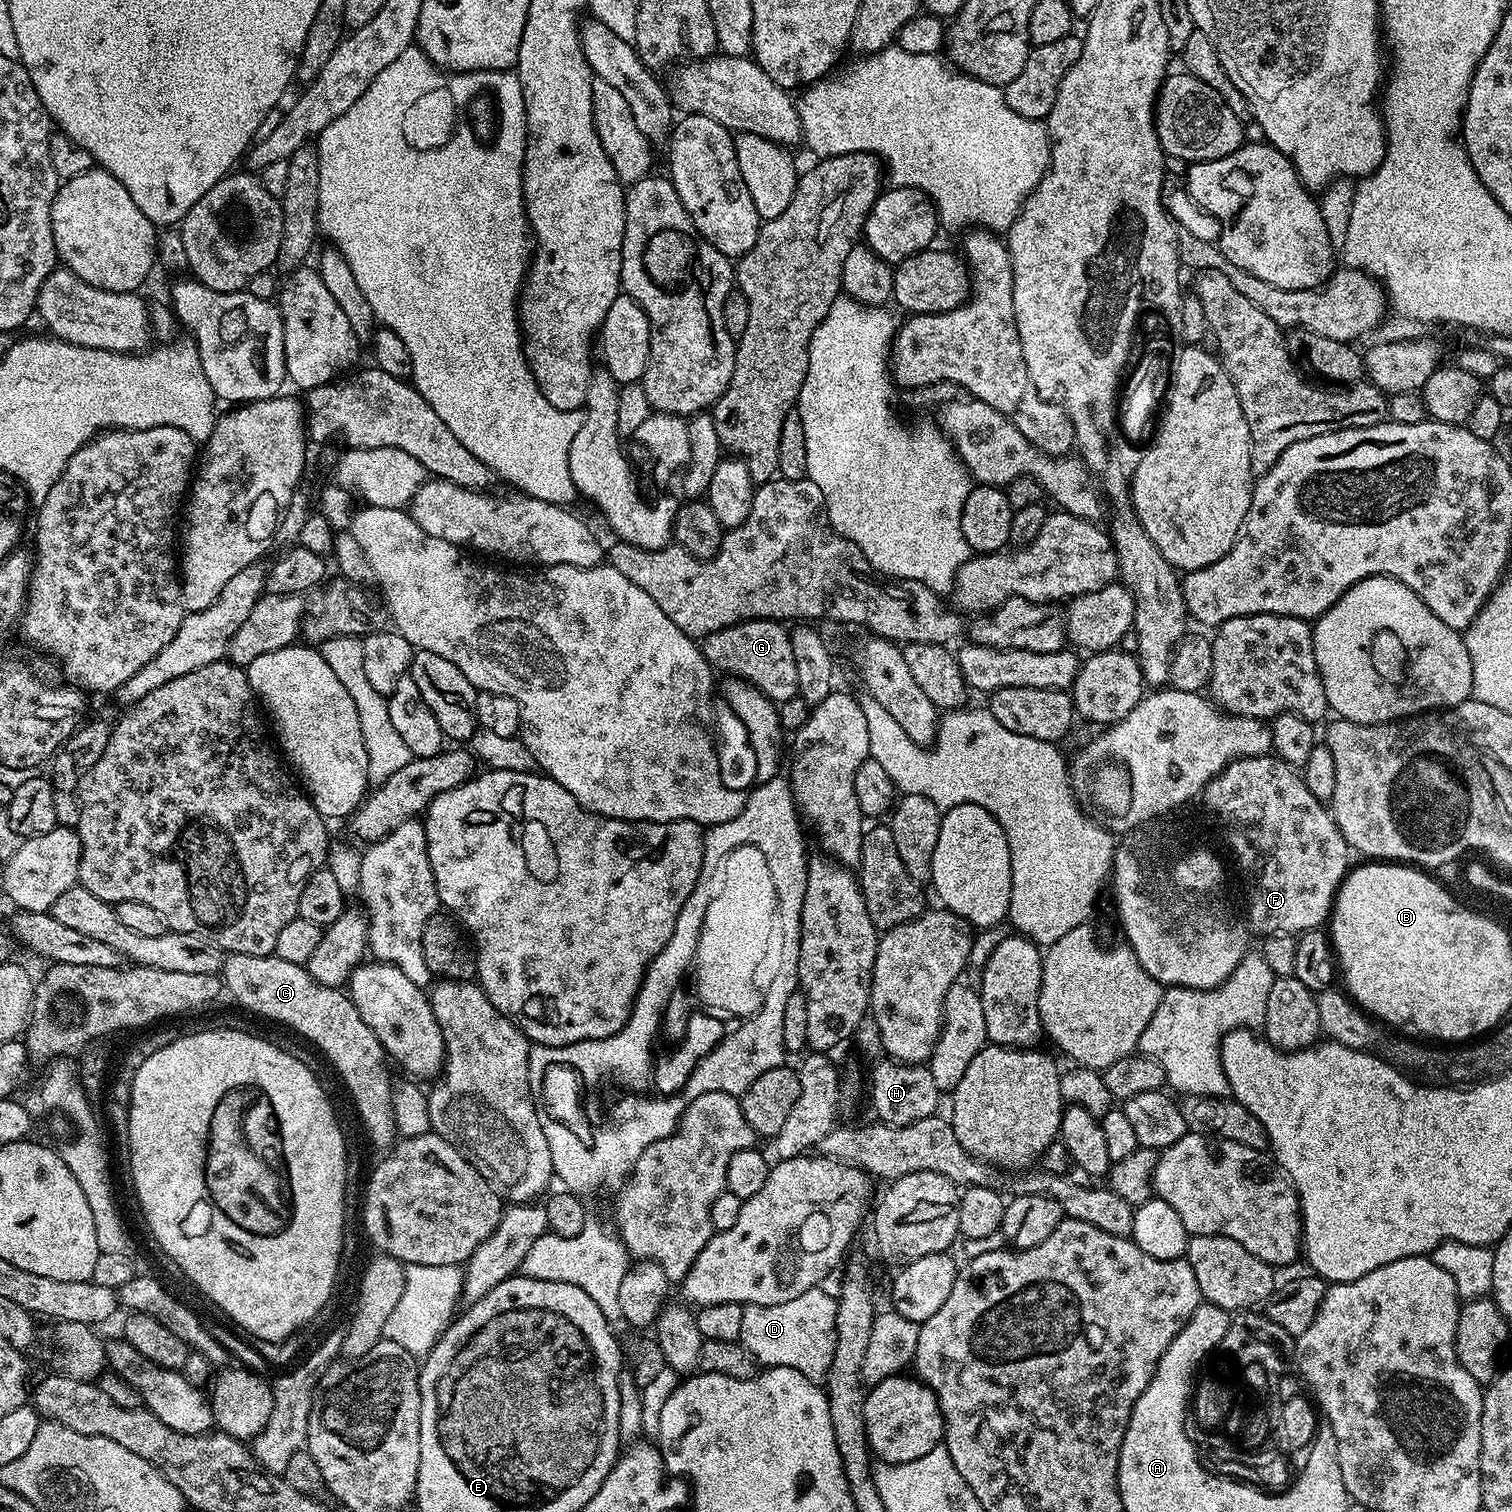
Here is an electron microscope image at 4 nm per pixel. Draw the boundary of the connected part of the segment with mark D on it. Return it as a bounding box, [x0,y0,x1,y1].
[740,1286,837,1379]

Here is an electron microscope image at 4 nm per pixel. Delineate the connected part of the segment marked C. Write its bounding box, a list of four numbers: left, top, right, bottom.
[222,952,398,1150]

